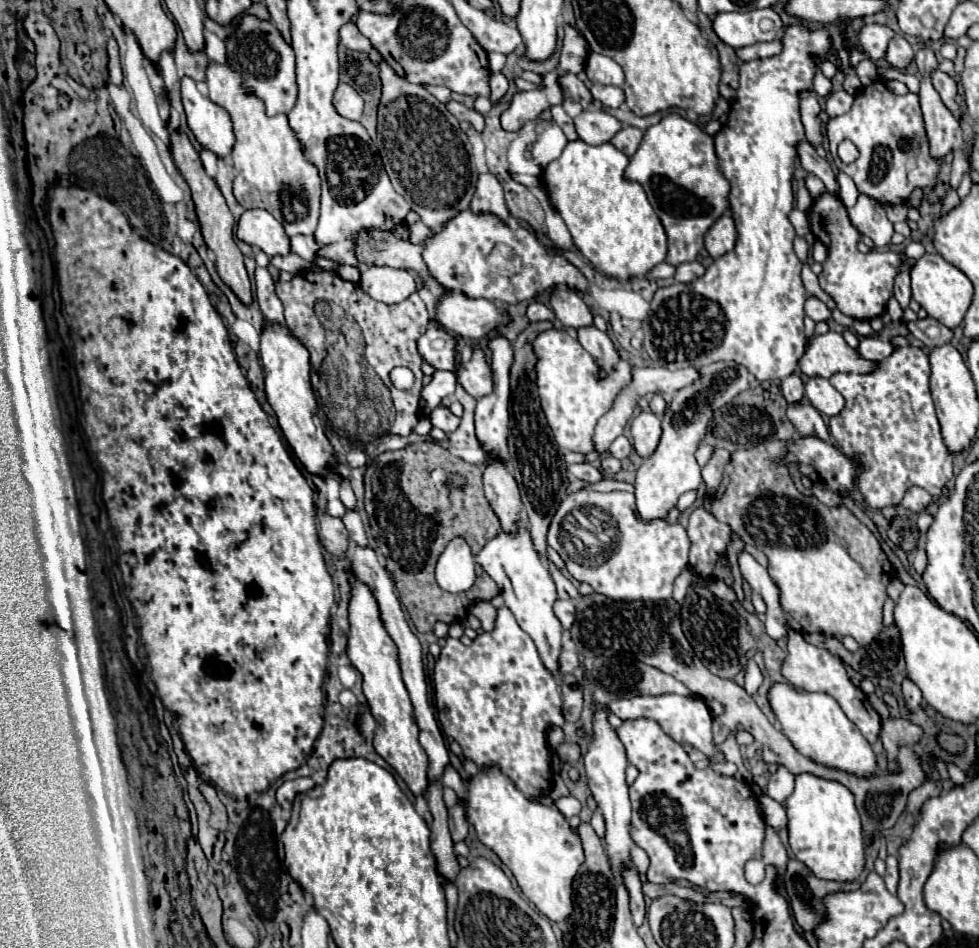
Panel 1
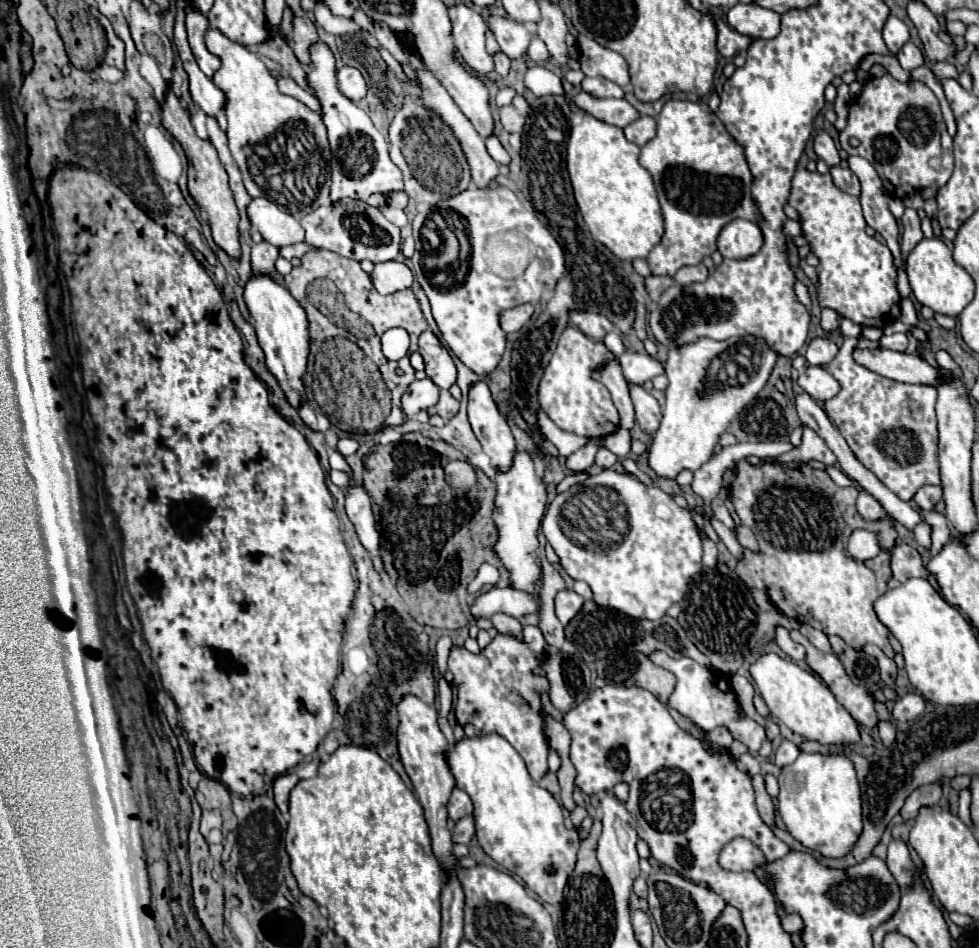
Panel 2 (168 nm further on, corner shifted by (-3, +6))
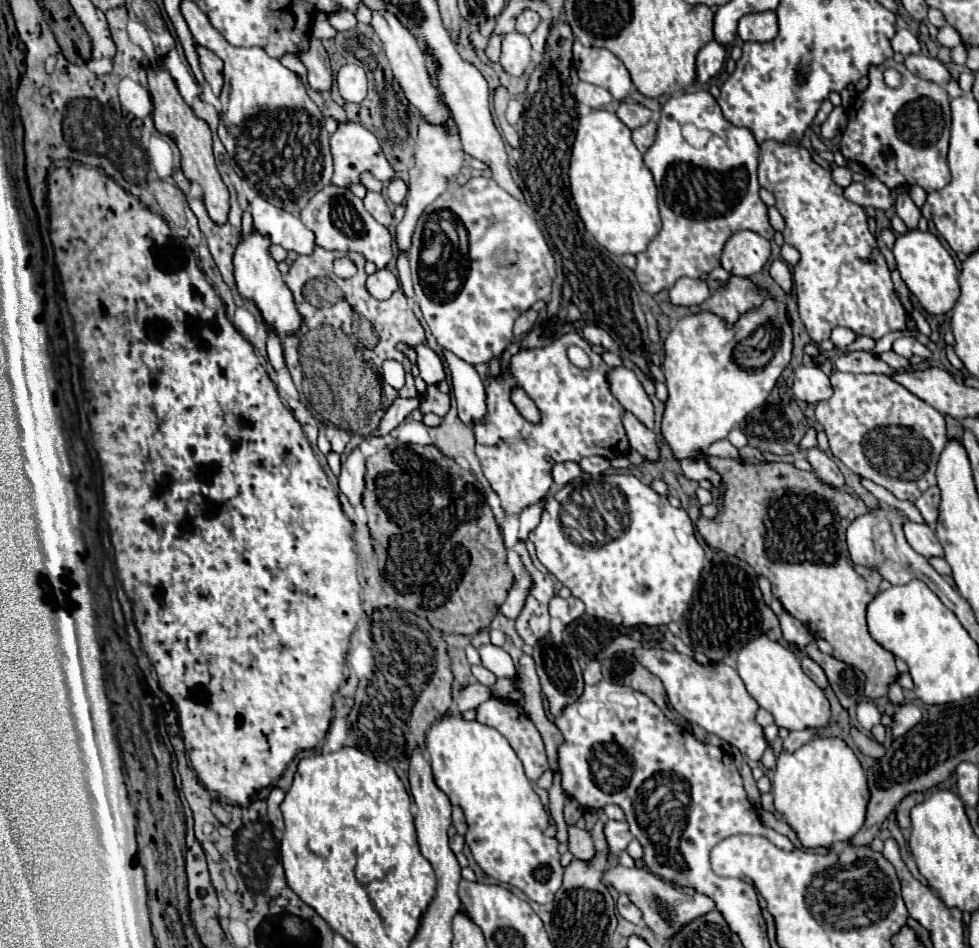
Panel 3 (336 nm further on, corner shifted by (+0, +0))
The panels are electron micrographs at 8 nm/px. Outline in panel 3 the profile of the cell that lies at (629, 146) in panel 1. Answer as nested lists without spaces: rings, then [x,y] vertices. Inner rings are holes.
[[[649,121],[647,125],[633,129],[633,143],[635,143],[635,147],[637,147],[641,153],[645,153],[645,151],[651,147],[651,143],[655,141],[655,133],[657,133],[655,121]]]

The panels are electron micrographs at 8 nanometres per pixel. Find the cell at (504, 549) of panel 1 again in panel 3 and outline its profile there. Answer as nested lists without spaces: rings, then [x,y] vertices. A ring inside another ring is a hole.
[[[567,333],[549,347],[543,349],[531,349],[531,351],[519,351],[517,355],[511,357],[511,375],[501,375],[499,379],[489,379],[487,385],[487,417],[481,423],[475,423],[475,437],[477,437],[477,457],[481,461],[483,473],[487,481],[491,483],[491,489],[499,495],[501,499],[501,509],[507,515],[519,515],[523,509],[529,505],[537,503],[547,495],[553,478],[551,476],[551,464],[547,458],[553,461],[579,461],[587,455],[599,455],[613,459],[619,455],[627,455],[629,451],[629,441],[625,435],[625,429],[621,425],[621,413],[623,407],[621,403],[613,397],[607,375],[611,367],[603,363],[601,355],[597,355],[587,341],[583,341],[581,335],[577,333]],[[569,345],[579,345],[591,359],[589,369],[579,369],[567,359],[567,347]],[[515,385],[523,387],[527,395],[535,401],[535,405],[541,411],[541,423],[533,425],[527,423],[519,411],[513,407],[509,401],[509,389]]]

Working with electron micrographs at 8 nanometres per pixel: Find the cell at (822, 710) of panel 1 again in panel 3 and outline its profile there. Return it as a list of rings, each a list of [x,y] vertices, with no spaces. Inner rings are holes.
[[[761,635],[747,643],[739,651],[737,671],[749,695],[759,703],[759,707],[773,715],[777,727],[785,727],[789,731],[821,731],[831,727],[831,707],[825,693],[803,673],[799,657],[777,641]]]

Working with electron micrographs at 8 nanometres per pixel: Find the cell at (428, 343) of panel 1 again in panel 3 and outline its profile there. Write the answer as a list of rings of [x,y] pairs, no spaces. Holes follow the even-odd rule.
[[[419,345],[415,349],[417,353],[417,367],[421,371],[421,377],[427,385],[437,385],[445,379],[445,369],[443,369],[443,361],[441,357],[429,349],[427,345]]]

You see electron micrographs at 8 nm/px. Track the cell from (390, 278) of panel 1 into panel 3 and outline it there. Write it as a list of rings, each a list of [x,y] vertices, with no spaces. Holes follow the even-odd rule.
[[[379,269],[367,277],[367,291],[375,299],[389,299],[397,289],[399,289],[399,281],[389,269]]]

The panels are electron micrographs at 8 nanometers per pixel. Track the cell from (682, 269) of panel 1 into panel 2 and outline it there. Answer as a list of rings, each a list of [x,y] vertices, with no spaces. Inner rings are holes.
[[[700,263],[700,265],[690,265],[690,267],[682,267],[678,269],[678,273],[674,275],[674,281],[678,285],[692,285],[692,283],[702,283],[708,279],[708,269]]]

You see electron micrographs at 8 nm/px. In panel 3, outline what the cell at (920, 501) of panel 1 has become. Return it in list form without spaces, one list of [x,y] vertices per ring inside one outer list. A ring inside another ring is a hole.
[[[929,487],[917,501],[915,501],[917,509],[921,511],[925,523],[933,525],[939,513],[939,487]]]

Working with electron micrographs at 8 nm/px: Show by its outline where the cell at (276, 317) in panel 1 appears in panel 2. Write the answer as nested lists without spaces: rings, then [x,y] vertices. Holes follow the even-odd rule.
[[[262,241],[252,247],[252,269],[260,273],[272,275],[278,283],[282,283],[282,277],[274,269],[274,261],[280,257],[280,249],[268,241]]]

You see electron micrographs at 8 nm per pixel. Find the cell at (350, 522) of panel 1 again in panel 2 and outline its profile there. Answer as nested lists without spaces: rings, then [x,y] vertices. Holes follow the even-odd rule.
[[[332,451],[332,453],[330,453],[330,467],[332,467],[332,469],[340,469],[340,471],[346,471],[346,473],[350,475],[350,479],[352,479],[352,471],[350,471],[348,463],[344,461],[344,457],[342,457],[338,451]]]

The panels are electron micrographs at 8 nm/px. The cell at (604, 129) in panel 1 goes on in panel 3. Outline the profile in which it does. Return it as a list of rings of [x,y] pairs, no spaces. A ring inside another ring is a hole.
[[[621,103],[619,109],[615,111],[615,115],[619,115],[619,121],[625,123],[629,129],[637,129],[641,125],[645,125],[651,119],[651,111],[637,105],[637,103]]]

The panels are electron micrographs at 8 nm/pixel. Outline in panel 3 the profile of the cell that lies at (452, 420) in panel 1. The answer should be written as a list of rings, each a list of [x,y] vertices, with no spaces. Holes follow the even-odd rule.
[[[429,385],[427,387],[427,399],[421,403],[421,407],[419,407],[419,411],[425,415],[425,413],[435,413],[435,415],[439,415],[439,417],[443,417],[443,415],[447,415],[447,411],[449,411],[449,395],[445,395],[445,393],[441,393],[435,385]]]

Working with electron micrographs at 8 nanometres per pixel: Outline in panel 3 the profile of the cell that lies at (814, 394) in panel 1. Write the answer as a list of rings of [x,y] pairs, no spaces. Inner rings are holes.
[[[801,365],[795,371],[795,381],[793,381],[793,395],[799,401],[805,403],[819,403],[823,399],[831,397],[831,383],[829,377],[815,365]]]

